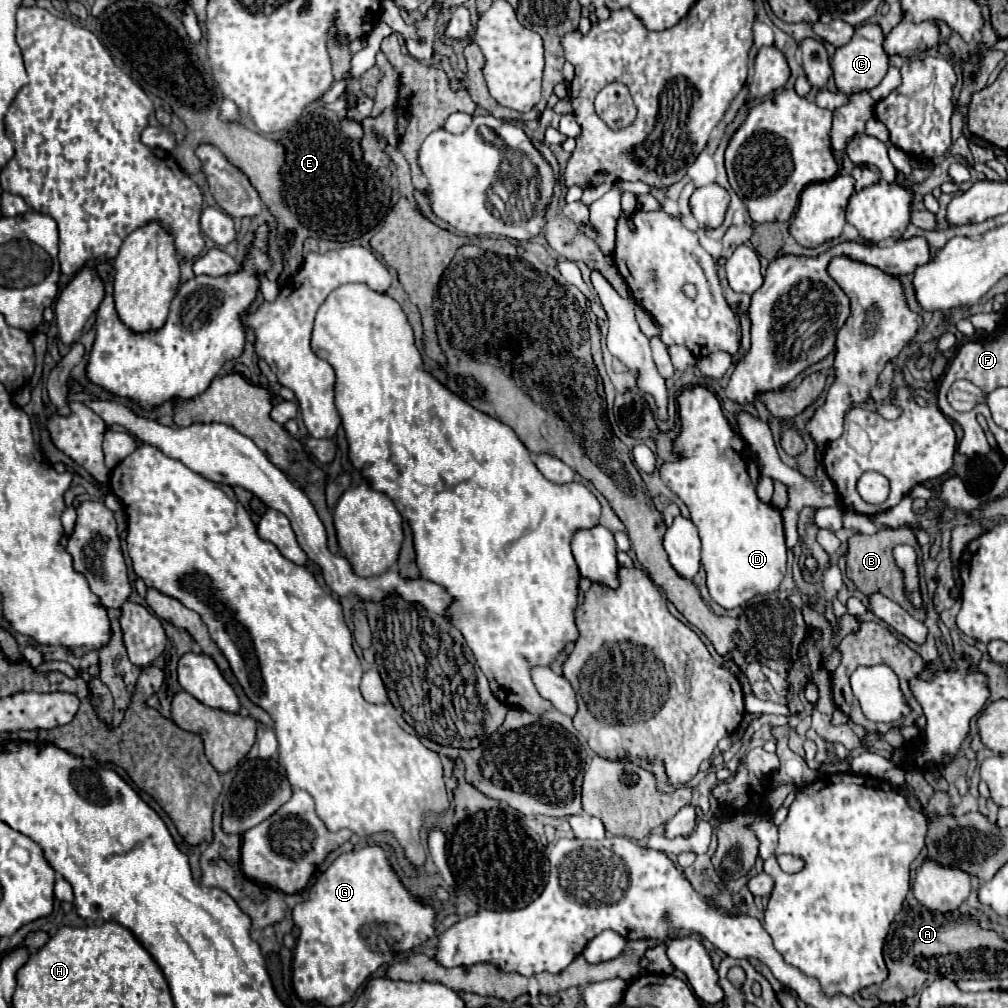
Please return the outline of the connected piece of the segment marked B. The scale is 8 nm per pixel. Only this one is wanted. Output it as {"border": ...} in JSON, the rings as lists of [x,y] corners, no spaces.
{"border":[[[880,528],[876,534],[866,536],[866,534],[854,534],[848,540],[848,554],[846,554],[846,574],[848,578],[856,584],[856,588],[868,596],[872,592],[880,592],[888,596],[890,600],[898,602],[902,608],[906,608],[914,618],[924,620],[924,610],[916,610],[906,596],[904,588],[904,572],[896,566],[896,560],[892,556],[892,548],[898,544],[908,544],[912,548],[918,548],[918,542],[912,534],[910,528]]]}

